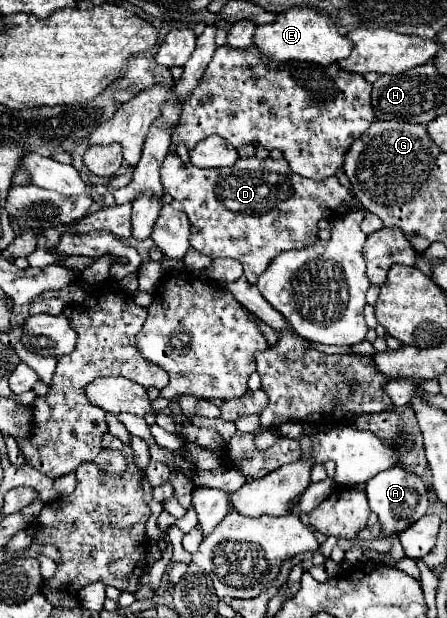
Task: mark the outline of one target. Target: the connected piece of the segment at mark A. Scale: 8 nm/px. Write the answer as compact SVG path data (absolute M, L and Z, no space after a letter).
M391 467L385 473L379 473L375 477L371 477L371 481L365 483L365 493L367 493L367 501L371 511L379 517L381 523L381 537L389 537L389 535L399 535L403 529L407 529L407 525L413 525L417 519L421 519L427 511L429 499L427 499L427 487L425 483L401 469L401 467Z

